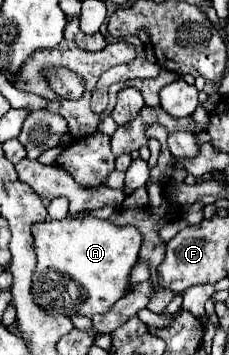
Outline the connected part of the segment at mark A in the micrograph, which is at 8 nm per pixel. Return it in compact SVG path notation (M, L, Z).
M93 216L87 218L63 218L63 220L45 220L33 226L33 234L35 234L35 252L37 252L37 268L35 268L35 278L33 278L33 288L31 294L35 298L35 302L39 304L41 310L43 304L53 306L51 302L43 300L43 276L49 270L55 270L63 276L73 278L75 282L81 284L81 296L83 302L79 304L79 314L83 316L93 316L93 314L105 314L119 298L123 298L125 294L131 292L131 270L137 264L137 254L139 254L139 246L141 246L141 234L133 228L133 226L115 226L109 224L109 220L99 220Z

